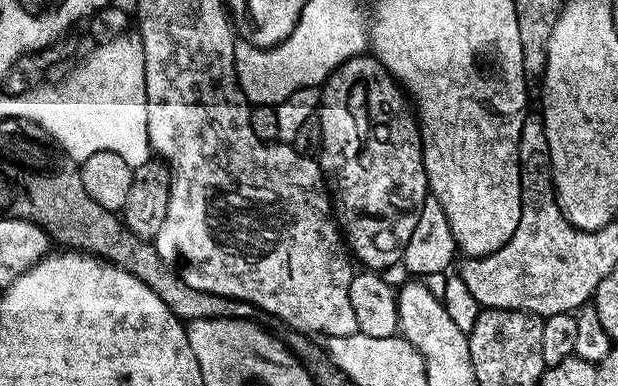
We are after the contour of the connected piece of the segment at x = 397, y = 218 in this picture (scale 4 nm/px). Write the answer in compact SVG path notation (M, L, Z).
M363 54L354 56L351 60L346 60L339 66L333 74L327 78L324 87L321 89L322 103L320 111L317 113L318 121L322 127L322 147L328 148L328 152L336 152L338 156L342 154L342 158L354 162L364 162L364 172L356 174L356 178L352 178L350 184L346 184L346 194L342 192L340 196L330 194L331 201L334 205L334 214L338 222L339 228L342 229L343 237L353 255L363 260L365 267L370 270L384 270L382 268L390 268L393 264L397 265L402 258L402 252L406 249L408 238L412 238L412 230L416 226L416 222L420 219L420 210L424 206L424 202L428 198L428 185L426 183L426 171L424 170L424 154L422 153L422 129L416 119L415 109L412 107L411 101L408 99L407 93L401 84L391 76L380 61L374 59L373 55Z

